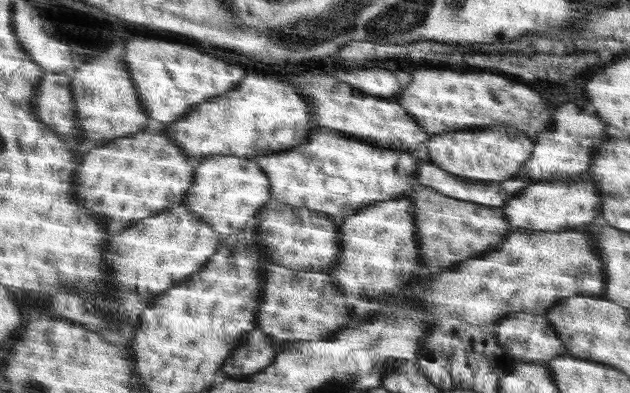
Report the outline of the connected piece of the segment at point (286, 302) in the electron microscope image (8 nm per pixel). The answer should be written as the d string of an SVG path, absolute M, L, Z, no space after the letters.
M265 265L265 291L258 305L258 329L283 341L317 341L334 337L349 326L352 305L335 286L331 276L323 271L299 271L281 265Z

